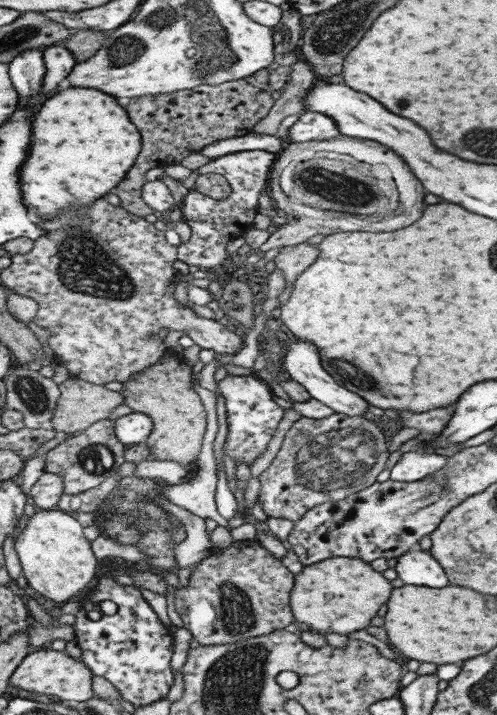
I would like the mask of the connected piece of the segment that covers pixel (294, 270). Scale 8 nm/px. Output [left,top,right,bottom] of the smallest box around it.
[273,242,319,306]

